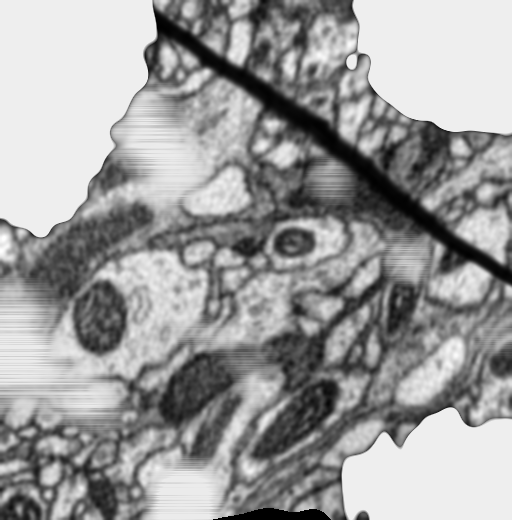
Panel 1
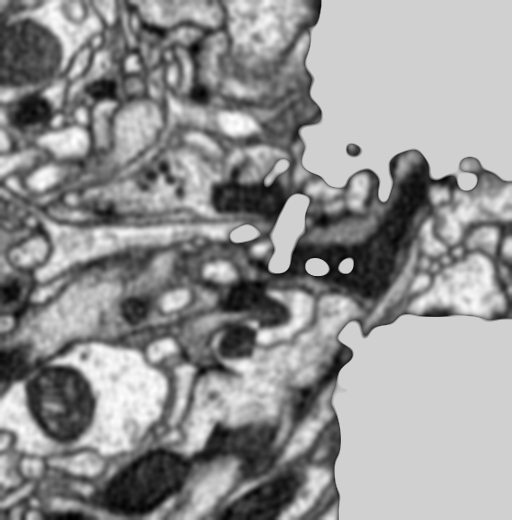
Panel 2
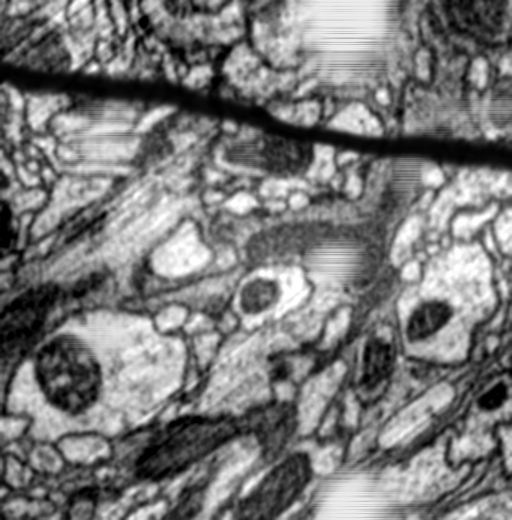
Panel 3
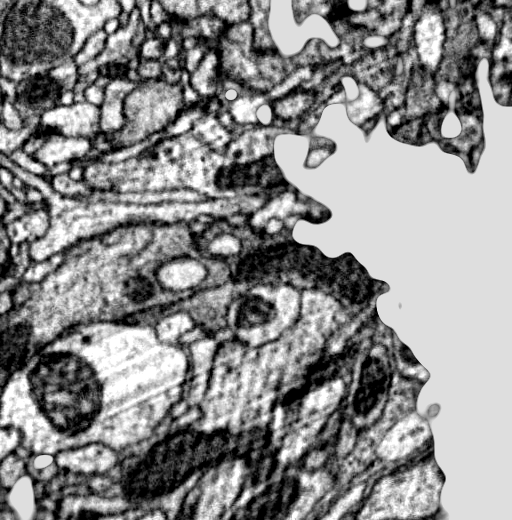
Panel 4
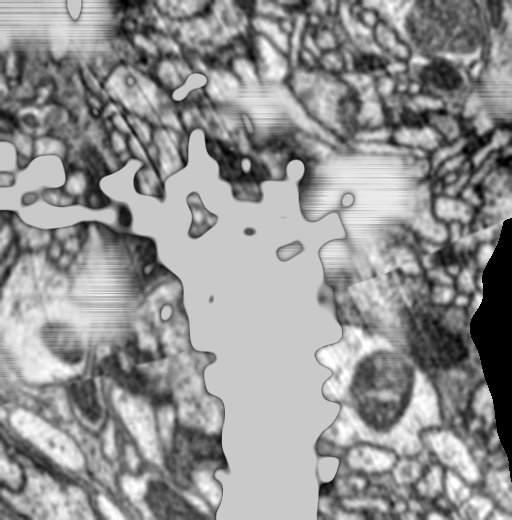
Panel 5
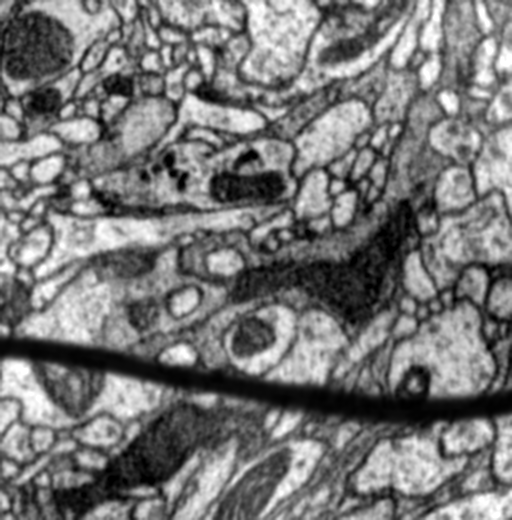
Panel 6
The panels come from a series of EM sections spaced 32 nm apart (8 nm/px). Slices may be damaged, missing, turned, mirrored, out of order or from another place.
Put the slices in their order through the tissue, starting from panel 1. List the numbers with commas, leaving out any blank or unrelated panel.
1, 3, 5, 4, 2, 6

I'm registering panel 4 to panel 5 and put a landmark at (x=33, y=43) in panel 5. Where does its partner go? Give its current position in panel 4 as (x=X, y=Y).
(x=457, y=42)

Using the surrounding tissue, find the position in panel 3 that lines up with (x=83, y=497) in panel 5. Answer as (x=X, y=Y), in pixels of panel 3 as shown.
(x=381, y=475)

